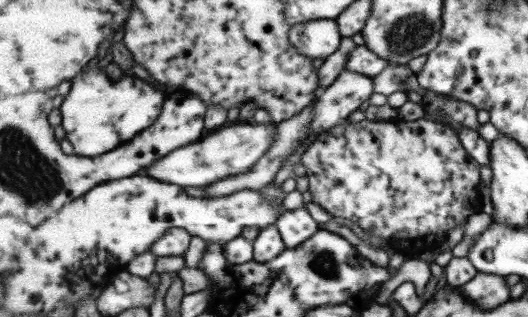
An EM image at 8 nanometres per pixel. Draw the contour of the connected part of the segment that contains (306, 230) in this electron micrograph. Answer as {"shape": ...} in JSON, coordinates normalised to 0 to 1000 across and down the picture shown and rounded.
{"shape":[[[576,650],[557,666],[540,666],[523,716],[545,785],[566,779],[606,729],[604,707]]]}

